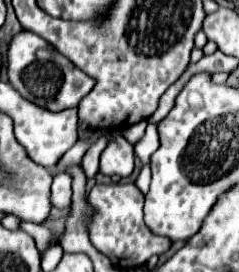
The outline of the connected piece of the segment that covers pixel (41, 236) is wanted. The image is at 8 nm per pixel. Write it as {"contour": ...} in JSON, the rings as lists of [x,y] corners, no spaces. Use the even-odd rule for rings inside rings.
{"contour":[[[21,221],[19,229],[21,229],[21,231],[25,231],[25,233],[29,233],[29,235],[35,239],[35,243],[37,243],[39,251],[43,251],[45,247],[49,247],[49,243],[57,241],[57,237],[59,237],[59,235],[57,235],[57,233],[53,233],[51,229],[43,227],[43,225],[29,223],[29,221]]]}

